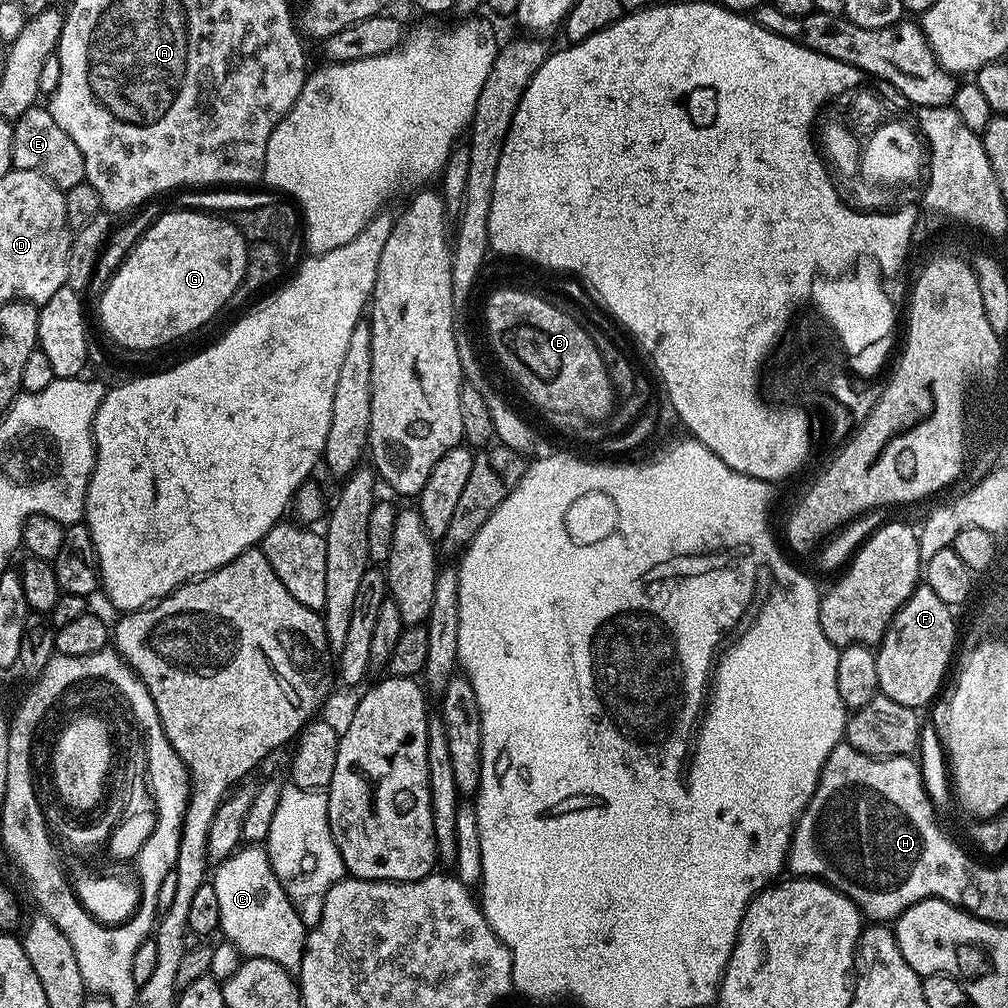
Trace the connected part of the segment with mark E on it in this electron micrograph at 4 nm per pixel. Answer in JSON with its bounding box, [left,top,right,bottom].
[12,106,85,189]

